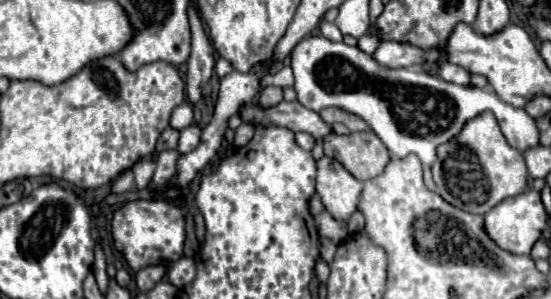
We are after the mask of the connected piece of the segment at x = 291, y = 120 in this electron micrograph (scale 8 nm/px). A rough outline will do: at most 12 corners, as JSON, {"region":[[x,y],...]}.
{"region":[[281,101],[261,109],[247,105],[243,121],[281,125],[291,131],[327,137],[331,127],[299,101]]}

